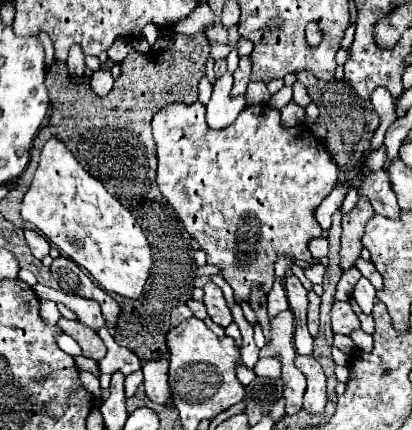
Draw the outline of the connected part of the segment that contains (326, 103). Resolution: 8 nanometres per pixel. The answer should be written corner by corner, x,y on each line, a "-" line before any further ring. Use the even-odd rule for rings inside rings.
304,70
296,74
298,82
302,82
312,98
312,102
318,106
320,110
320,124
324,124
328,128
328,152
332,156
332,160
336,162
336,166
352,166
352,164
360,164
362,158
366,156
364,152
370,152
368,144
372,142
372,136
376,132
376,124
380,124
380,118
376,116
370,100
360,100
358,96
354,96
352,88
346,86
346,82
342,80
318,80
316,76
312,76
312,72

